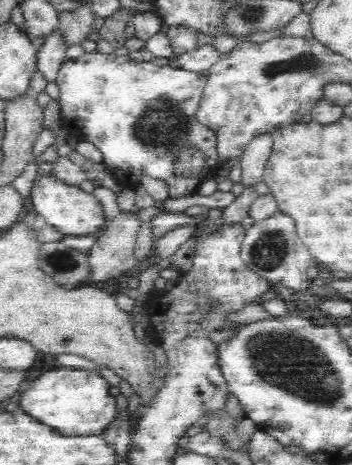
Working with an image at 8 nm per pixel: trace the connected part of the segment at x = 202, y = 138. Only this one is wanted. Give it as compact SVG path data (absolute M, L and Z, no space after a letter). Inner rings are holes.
M96 50L90 53L83 53L75 59L69 59L64 62L56 77L56 84L59 88L58 103L60 104L60 117L62 118L62 125L67 130L75 130L83 134L83 140L91 142L101 152L103 156L103 163L107 167L108 173L115 178L117 184L122 188L135 189L141 182L141 176L149 176L149 178L155 178L155 180L164 180L168 184L169 196L168 198L181 198L187 195L193 195L198 192L199 186L215 176L217 172L218 152L217 152L217 137L215 133L201 124L197 120L197 110L199 108L200 100L203 96L204 88L207 84L207 78L201 73L187 72L185 70L175 70L175 66L169 68L169 66L155 66L151 62L133 62L129 58L123 58L123 56L117 56L117 58L109 58L110 54L98 53ZM183 146L192 146L192 148L198 148L203 153L203 166L200 168L201 173L193 173L190 175L175 175L173 173L173 166L175 166L175 156L177 152L183 148Z

